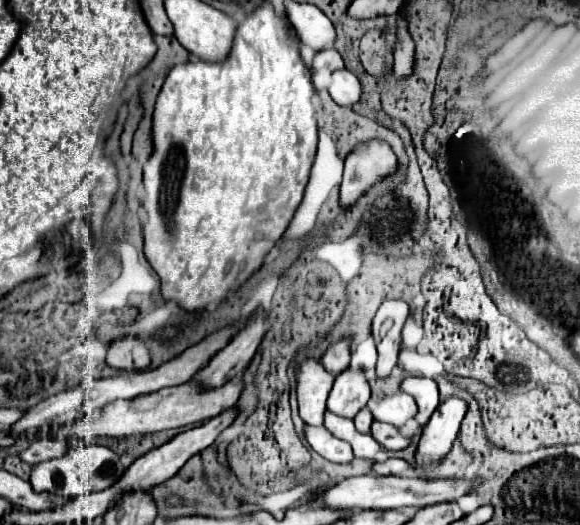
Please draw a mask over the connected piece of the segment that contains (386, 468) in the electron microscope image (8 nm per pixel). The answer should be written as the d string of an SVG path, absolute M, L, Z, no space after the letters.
M389 458L385 462L377 462L373 466L373 472L379 476L409 476L415 472L415 464L409 464L401 458Z

